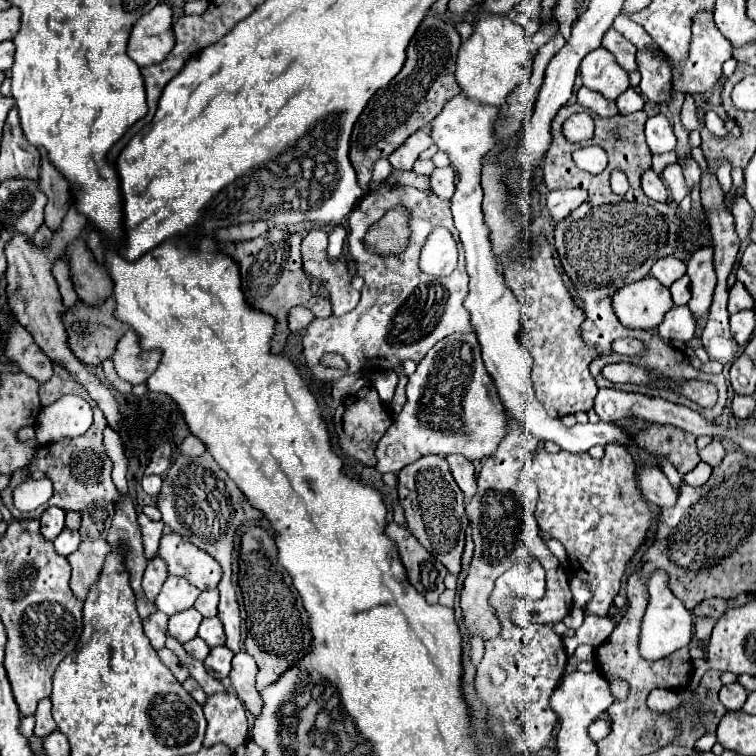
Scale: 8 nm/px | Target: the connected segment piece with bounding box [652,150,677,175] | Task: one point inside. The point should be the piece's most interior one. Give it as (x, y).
(659, 162)

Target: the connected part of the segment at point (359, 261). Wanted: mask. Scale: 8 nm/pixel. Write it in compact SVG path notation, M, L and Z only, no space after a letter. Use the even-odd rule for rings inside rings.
M382 185L378 191L374 193L366 193L362 197L362 201L356 205L356 209L350 213L348 217L348 237L346 237L346 245L348 245L348 259L350 263L354 265L356 273L364 279L364 287L362 287L362 299L358 303L358 307L348 313L348 315L342 315L342 317L336 317L336 315L330 315L326 319L312 319L312 323L306 327L306 337L302 339L304 343L304 361L308 365L308 369L312 371L312 375L320 381L326 381L326 379L340 379L344 375L350 375L350 373L358 373L358 371L370 371L370 373L378 373L378 371L390 371L390 369L398 369L404 361L412 359L416 363L420 363L424 359L424 355L438 343L442 341L444 337L452 335L452 333L470 333L474 331L472 329L472 323L470 323L470 313L466 311L464 307L464 299L468 295L468 273L466 273L466 261L464 261L464 251L460 247L460 241L456 237L456 227L452 223L452 213L450 213L450 201L442 201L440 197L436 197L434 193L426 193L426 191L420 191L416 187L402 187L402 185ZM394 205L404 205L412 211L412 237L410 237L410 245L408 249L400 255L400 257L376 257L372 253L368 253L364 247L362 247L362 237L366 235L368 227L372 223L376 223L390 207ZM434 227L446 227L456 243L458 243L458 249L460 249L460 261L458 261L458 267L454 269L452 275L448 277L436 277L436 275L426 275L418 269L418 255L420 255L420 249L428 237L428 233L434 229ZM328 351L334 351L334 353L340 353L346 361L348 361L348 369L346 371L338 371L338 369L326 369L320 365L320 357Z

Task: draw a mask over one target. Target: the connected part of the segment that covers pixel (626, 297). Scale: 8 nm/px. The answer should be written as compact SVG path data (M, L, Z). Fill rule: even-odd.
M652 275L626 285L612 299L616 317L630 329L656 329L672 305L670 291Z

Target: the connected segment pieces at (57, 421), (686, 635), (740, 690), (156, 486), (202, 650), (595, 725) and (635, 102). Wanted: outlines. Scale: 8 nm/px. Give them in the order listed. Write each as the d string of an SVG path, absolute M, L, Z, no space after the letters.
M64 395L54 405L44 407L36 421L36 439L40 445L80 437L92 425L92 408L82 397Z
M654 569L650 577L646 579L646 589L650 595L646 615L642 619L642 629L640 629L640 655L644 659L656 661L662 659L670 653L674 653L680 647L688 646L694 635L693 614L688 611L678 597L672 595L668 587L668 573L664 569Z
M730 683L720 689L720 701L730 711L742 709L742 705L746 703L746 697L748 697L748 691L740 683Z
M148 475L148 477L142 479L142 489L148 495L158 495L160 493L160 483L162 483L162 479L158 475Z
M194 637L192 641L184 643L184 649L186 649L186 653L188 653L190 657L200 659L200 661L204 661L204 659L208 657L208 651L210 651L210 647L208 647L200 637Z
M600 719L594 721L590 727L588 727L589 736L592 737L594 741L600 741L602 737L608 736L610 731L611 727L609 726L609 722Z
M628 89L624 91L618 99L616 99L616 105L620 109L622 115L628 115L628 113L636 113L636 111L642 111L644 109L644 99L642 95L636 91L636 89Z

